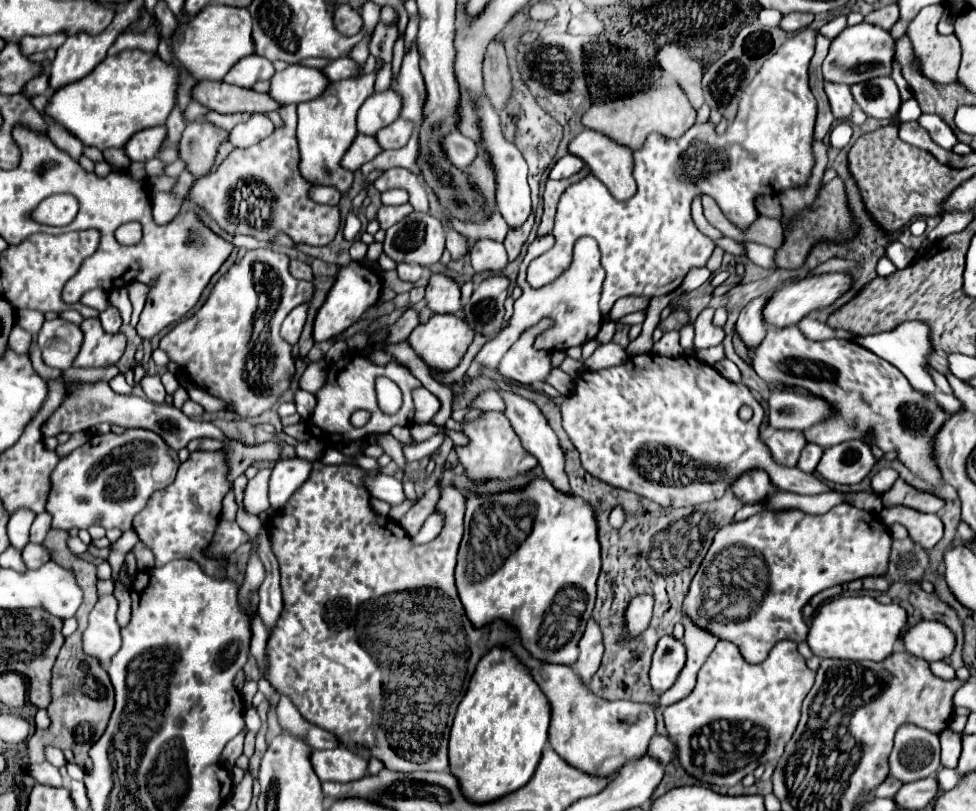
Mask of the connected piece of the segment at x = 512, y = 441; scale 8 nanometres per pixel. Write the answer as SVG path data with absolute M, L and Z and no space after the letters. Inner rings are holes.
M484 412L478 420L472 420L472 422L448 420L446 428L468 436L468 444L454 446L454 450L458 454L458 460L464 464L468 476L472 476L476 480L486 480L486 478L504 478L506 480L524 470L530 470L538 464L538 460L522 448L520 438L514 432L514 428L510 426L504 412Z

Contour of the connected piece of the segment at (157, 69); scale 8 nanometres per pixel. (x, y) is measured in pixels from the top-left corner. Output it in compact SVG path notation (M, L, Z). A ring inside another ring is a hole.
M138 48L122 50L102 60L88 78L60 88L56 96L50 98L46 112L76 134L84 146L96 146L98 150L120 148L136 132L166 124L178 100L178 78L180 70L164 62L158 52L144 52Z

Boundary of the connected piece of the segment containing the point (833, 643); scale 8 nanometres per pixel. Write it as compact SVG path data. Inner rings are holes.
M842 596L822 604L820 612L812 620L806 642L820 658L880 662L884 656L892 654L906 624L908 614L900 604L880 604L870 596Z

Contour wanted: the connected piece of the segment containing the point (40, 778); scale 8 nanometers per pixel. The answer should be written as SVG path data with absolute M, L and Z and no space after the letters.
M48 762L30 766L30 774L36 778L36 782L50 784L50 786L62 786L62 776L60 776L58 768L52 768L52 764L48 764Z

